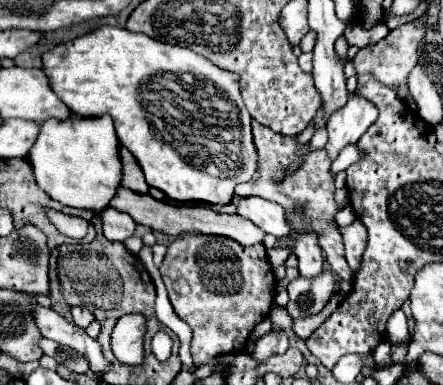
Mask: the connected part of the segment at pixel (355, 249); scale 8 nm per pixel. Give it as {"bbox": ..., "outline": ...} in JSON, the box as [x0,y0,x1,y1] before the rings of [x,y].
{"bbox":[339,219,367,271],"outline":[[[355,219],[347,227],[339,227],[339,231],[341,231],[343,243],[345,243],[345,259],[347,259],[349,267],[353,271],[357,271],[365,243],[367,243],[367,231],[365,231],[363,223],[359,223],[359,219]]]}

